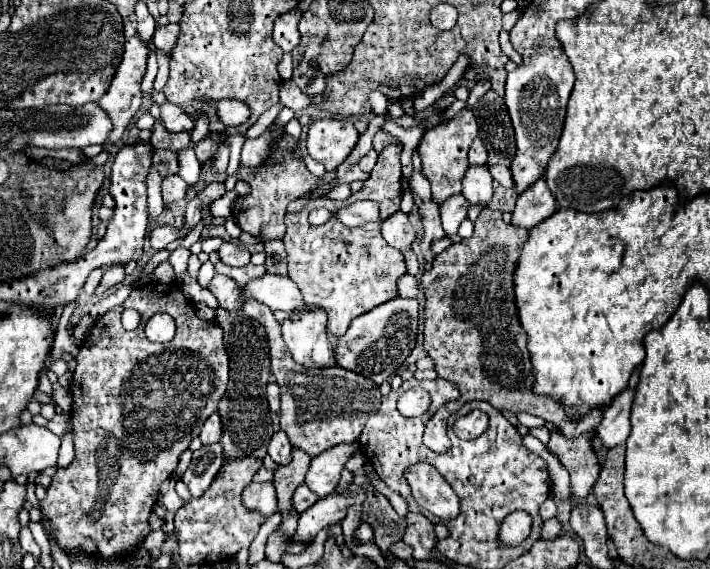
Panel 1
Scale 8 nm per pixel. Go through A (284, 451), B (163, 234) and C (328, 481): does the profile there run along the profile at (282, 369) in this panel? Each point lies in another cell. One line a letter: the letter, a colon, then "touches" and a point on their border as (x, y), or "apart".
A: touches (288, 436)
B: apart
C: touches (334, 446)

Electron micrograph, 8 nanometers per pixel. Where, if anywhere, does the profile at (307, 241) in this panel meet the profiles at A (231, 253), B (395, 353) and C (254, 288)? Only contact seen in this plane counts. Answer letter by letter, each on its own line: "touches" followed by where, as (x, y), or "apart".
A: apart
B: touches (366, 312)
C: touches (297, 287)

